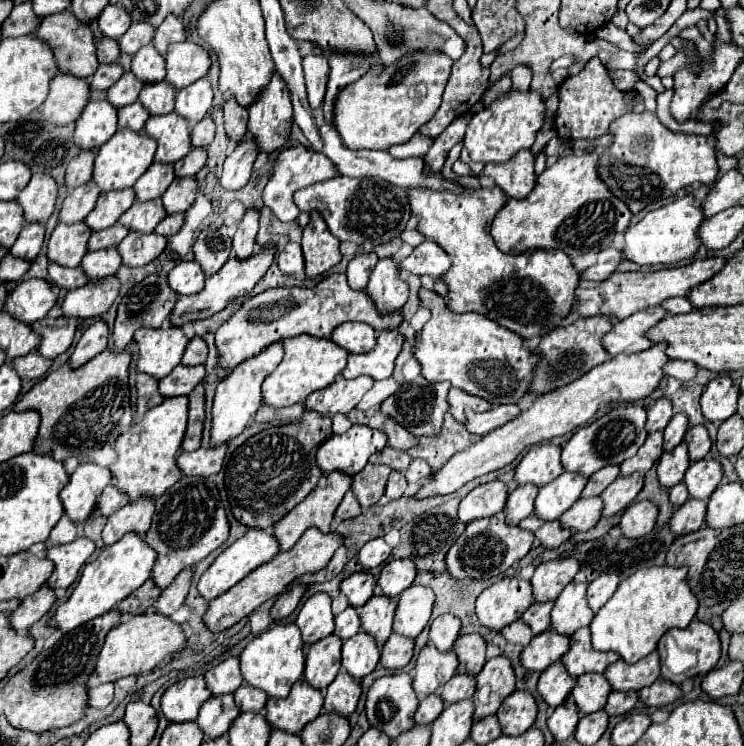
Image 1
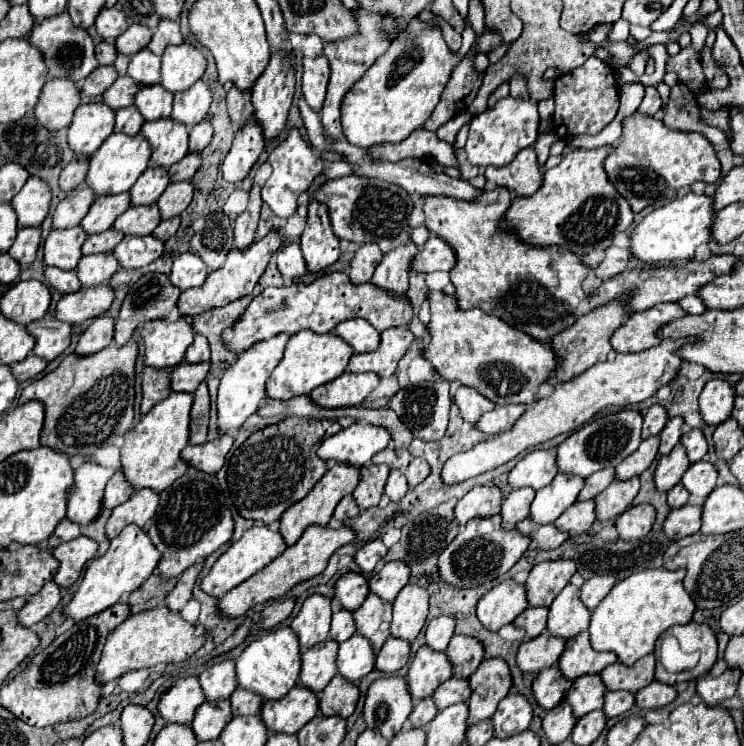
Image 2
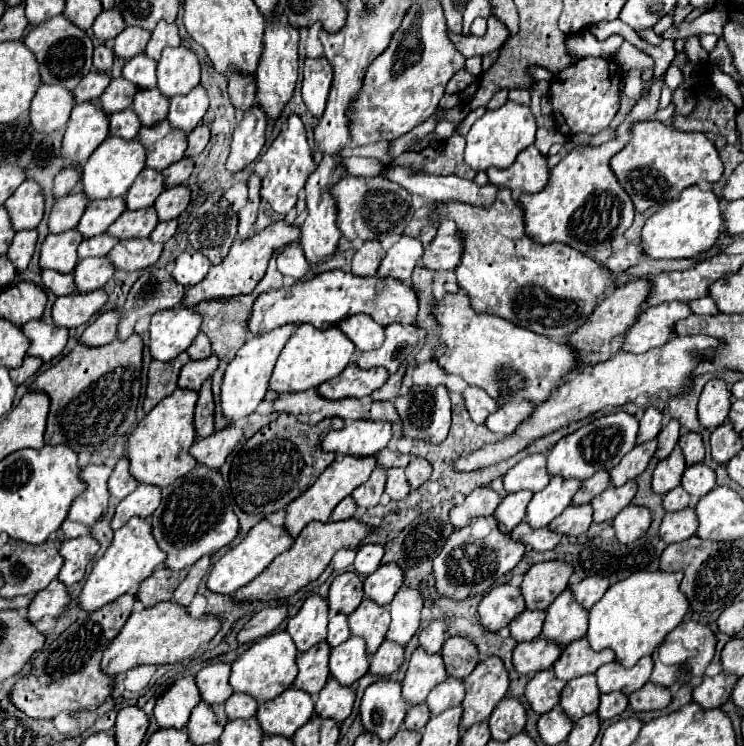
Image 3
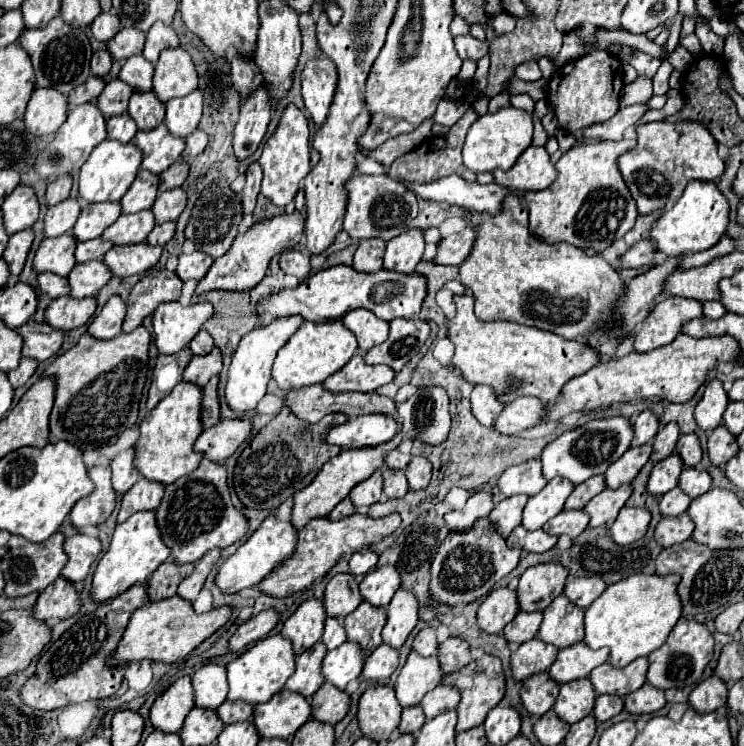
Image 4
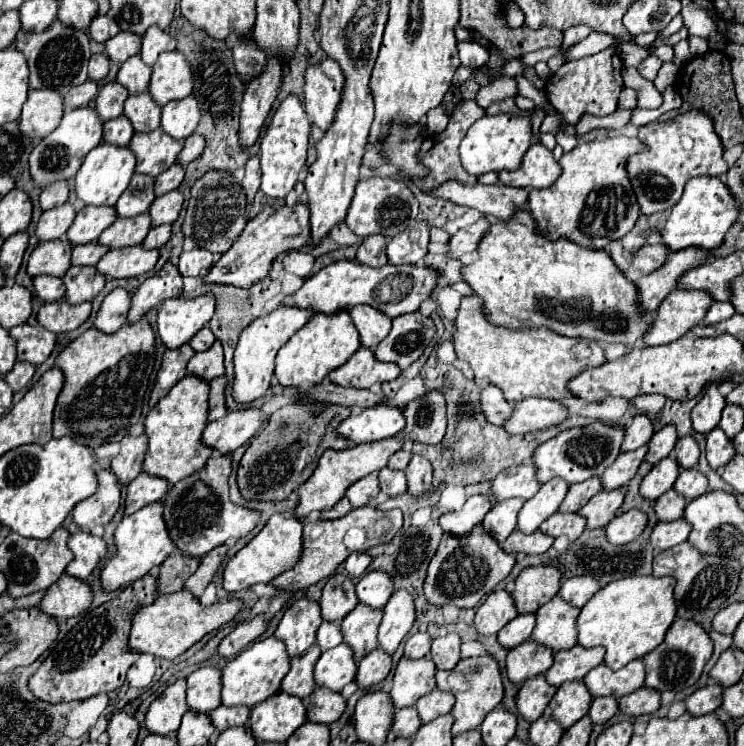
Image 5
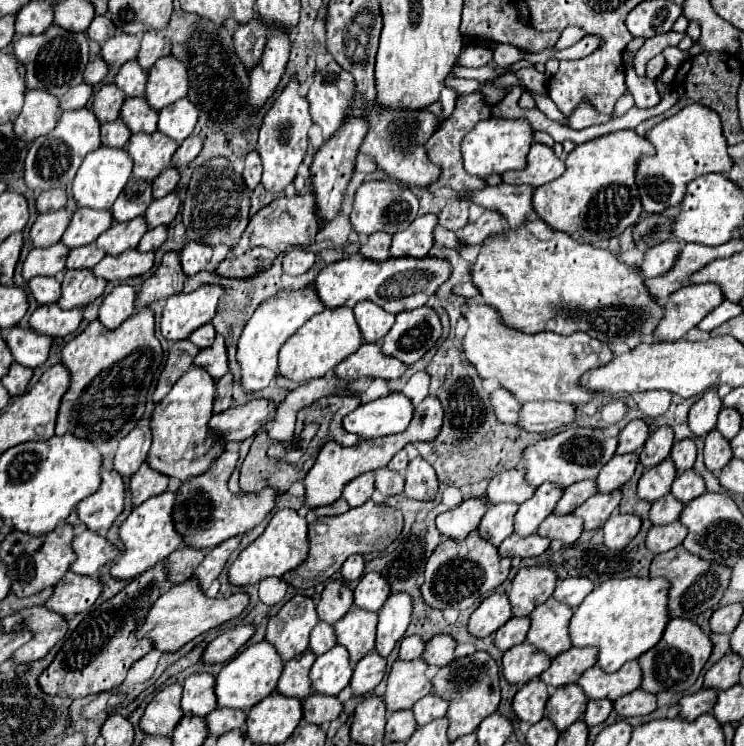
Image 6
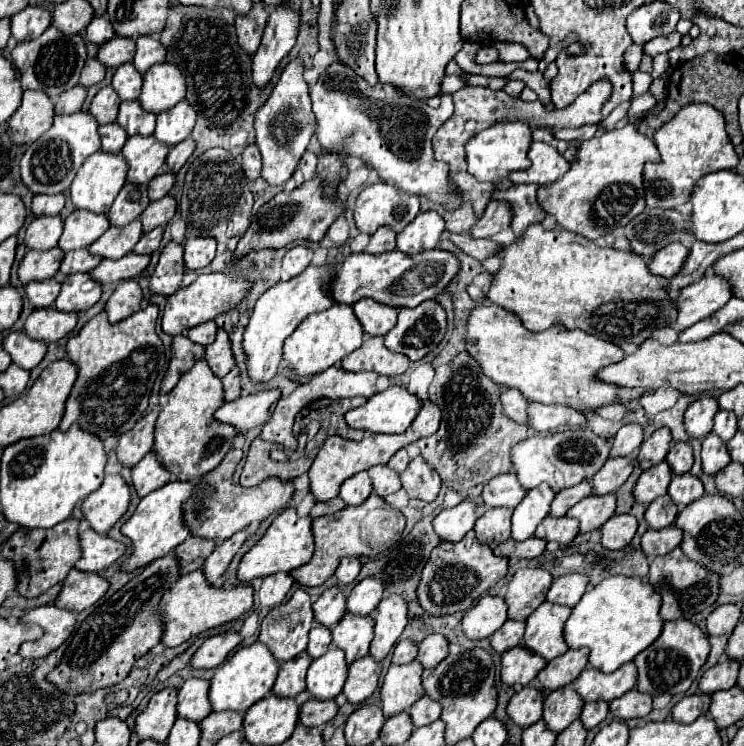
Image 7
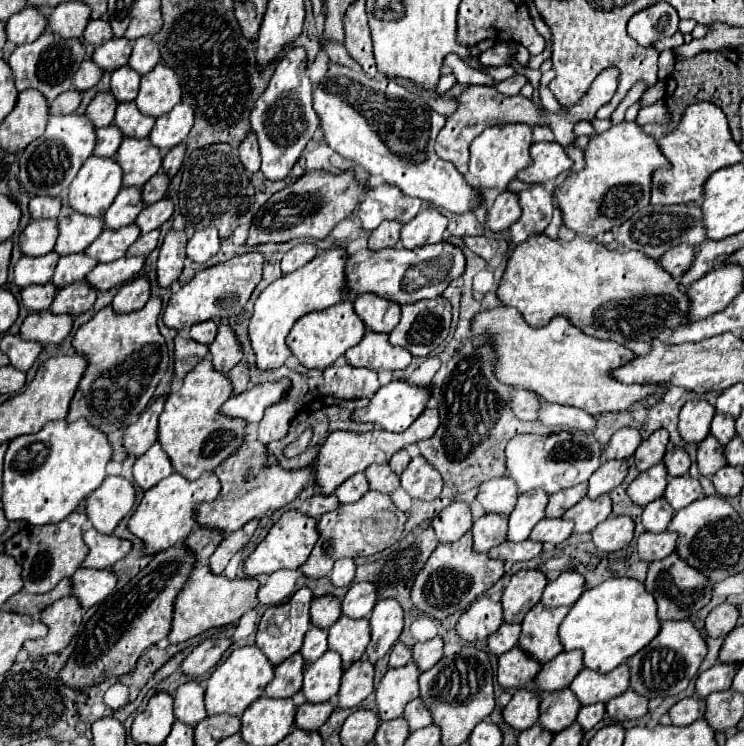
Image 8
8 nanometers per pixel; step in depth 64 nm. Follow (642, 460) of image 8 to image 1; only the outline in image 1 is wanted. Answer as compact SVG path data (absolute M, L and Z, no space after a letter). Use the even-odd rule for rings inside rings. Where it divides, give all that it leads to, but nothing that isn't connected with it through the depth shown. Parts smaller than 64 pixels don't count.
M682 412L672 416L668 426L664 428L664 452L674 450L674 446L678 446L682 442L682 438L686 434L686 426L688 426L688 418Z

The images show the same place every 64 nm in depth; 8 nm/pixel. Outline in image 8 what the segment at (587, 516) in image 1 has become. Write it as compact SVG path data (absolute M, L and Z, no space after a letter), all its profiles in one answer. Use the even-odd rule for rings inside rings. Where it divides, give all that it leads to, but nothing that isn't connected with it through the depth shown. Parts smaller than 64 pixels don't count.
M542 518L530 532L530 538L534 542L550 542L550 544L560 544L564 542L572 532L572 520L564 520L564 518Z

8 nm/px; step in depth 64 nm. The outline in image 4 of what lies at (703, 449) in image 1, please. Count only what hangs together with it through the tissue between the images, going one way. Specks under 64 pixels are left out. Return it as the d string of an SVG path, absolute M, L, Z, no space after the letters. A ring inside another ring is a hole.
M696 434L680 436L678 444L676 444L676 452L682 458L684 466L696 466L700 462L700 458L702 458L702 448L700 448L698 436Z

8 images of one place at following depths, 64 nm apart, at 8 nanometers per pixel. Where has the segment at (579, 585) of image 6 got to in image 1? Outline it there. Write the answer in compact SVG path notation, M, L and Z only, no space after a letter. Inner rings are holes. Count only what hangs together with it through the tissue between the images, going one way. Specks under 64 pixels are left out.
M602 574L596 580L592 580L586 590L588 606L596 612L616 592L618 584L620 584L620 578L616 574Z

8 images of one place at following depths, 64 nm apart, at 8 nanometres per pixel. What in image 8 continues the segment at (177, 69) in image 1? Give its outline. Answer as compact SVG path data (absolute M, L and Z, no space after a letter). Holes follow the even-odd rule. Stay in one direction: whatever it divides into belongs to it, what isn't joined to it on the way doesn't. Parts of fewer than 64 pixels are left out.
M158 64L148 76L142 76L134 102L142 114L158 118L180 102L180 80L176 80L176 74L168 66Z

